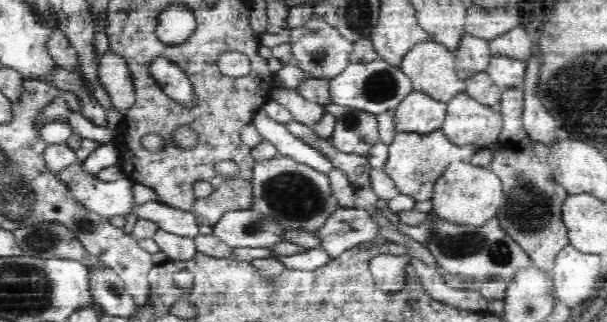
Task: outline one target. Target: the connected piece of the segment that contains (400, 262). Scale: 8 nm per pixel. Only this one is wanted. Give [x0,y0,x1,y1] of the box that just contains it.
[369,248,414,293]

